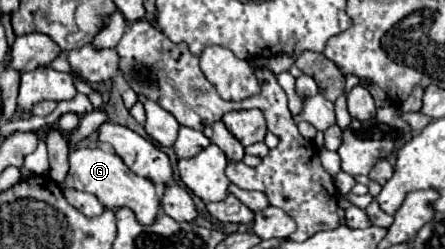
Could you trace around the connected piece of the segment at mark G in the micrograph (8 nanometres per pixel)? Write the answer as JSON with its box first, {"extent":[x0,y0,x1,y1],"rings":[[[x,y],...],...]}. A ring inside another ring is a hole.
{"extent":[63,147,159,225],"rings":[[[99,147],[95,149],[75,149],[69,153],[69,175],[65,179],[63,187],[71,187],[71,189],[79,189],[79,191],[87,191],[97,195],[97,199],[107,207],[107,209],[121,209],[121,207],[129,207],[141,225],[151,225],[157,219],[159,213],[159,195],[155,189],[155,183],[135,175],[121,157],[117,157],[111,151],[103,151]]]}

